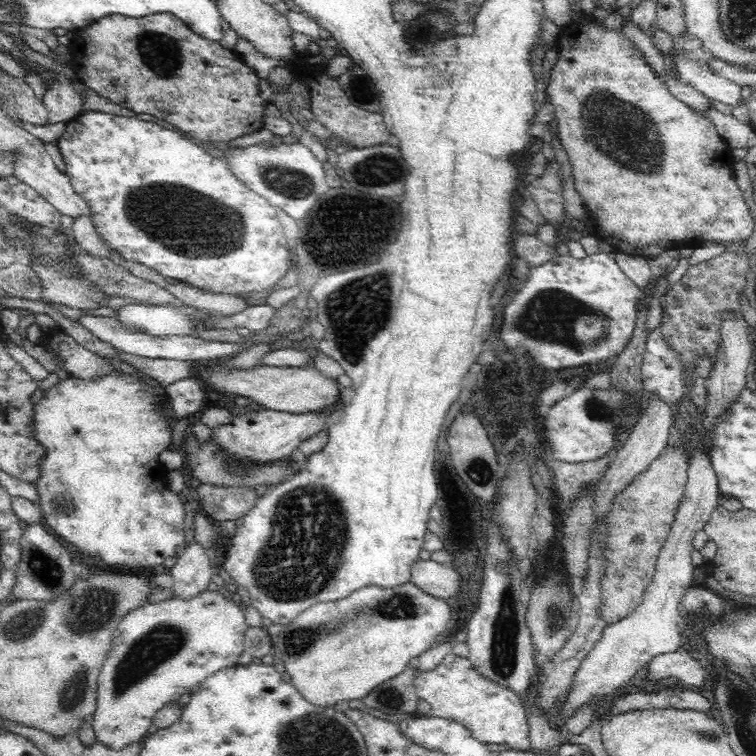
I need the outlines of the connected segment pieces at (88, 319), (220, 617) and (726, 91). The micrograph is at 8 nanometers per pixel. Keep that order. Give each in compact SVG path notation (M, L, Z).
M82 314L76 318L80 326L87 329L94 337L101 340L104 344L111 346L116 350L121 350L126 354L142 356L142 358L166 358L166 360L202 360L211 358L222 358L224 355L236 354L235 343L219 343L216 341L206 341L188 335L164 334L164 336L155 336L149 334L146 330L141 330L136 326L128 326L118 320L116 315L94 316L91 314Z
M204 587L200 592L194 593L190 596L186 595L185 597L181 597L180 595L174 595L171 598L160 600L160 602L148 601L140 608L136 608L134 612L126 614L126 616L124 616L124 618L119 622L119 626L114 632L112 646L98 680L97 706L92 715L92 722L96 732L95 737L106 743L106 745L110 745L114 748L120 748L127 742L145 738L153 730L153 718L159 708L162 708L167 703L178 701L185 693L193 692L202 683L202 680L213 676L218 672L218 670L223 670L231 665L235 666L239 662L240 655L245 651L244 635L246 630L248 630L248 627L250 627L244 610L245 606L242 606L240 602L236 602L234 598L222 594L220 589L212 590L212 588Z
M674 50L671 56L675 56L675 66L682 83L695 88L706 98L730 106L734 110L748 106L748 99L740 93L741 86L717 75L708 64L688 64L681 60L679 50Z

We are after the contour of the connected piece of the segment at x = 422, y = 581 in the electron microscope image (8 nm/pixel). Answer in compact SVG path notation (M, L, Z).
M432 559L412 562L407 568L408 582L412 583L420 592L436 600L446 600L456 592L456 571L448 565L441 565Z

